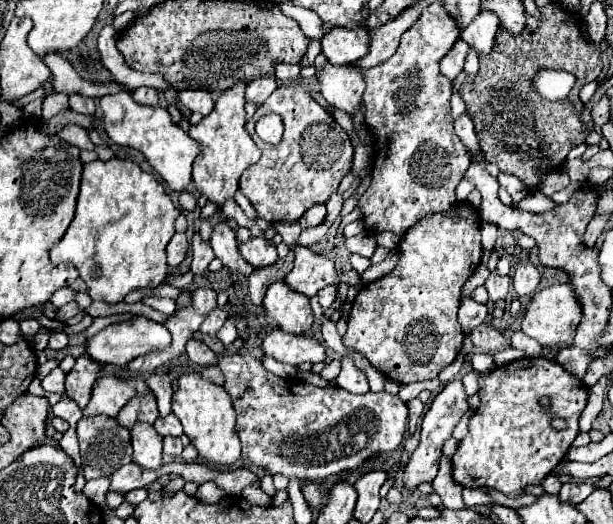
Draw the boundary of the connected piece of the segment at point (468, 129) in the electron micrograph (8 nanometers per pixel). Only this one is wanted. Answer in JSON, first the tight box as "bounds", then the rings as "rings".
{"bounds":[455,113,483,159],"rings":[[[463,113],[461,117],[457,117],[457,121],[455,121],[455,133],[457,133],[459,139],[471,149],[471,153],[473,153],[475,159],[483,159],[481,153],[479,153],[477,135],[475,135],[475,131],[473,131],[473,121],[471,121],[471,117],[469,117],[467,113]]]}

